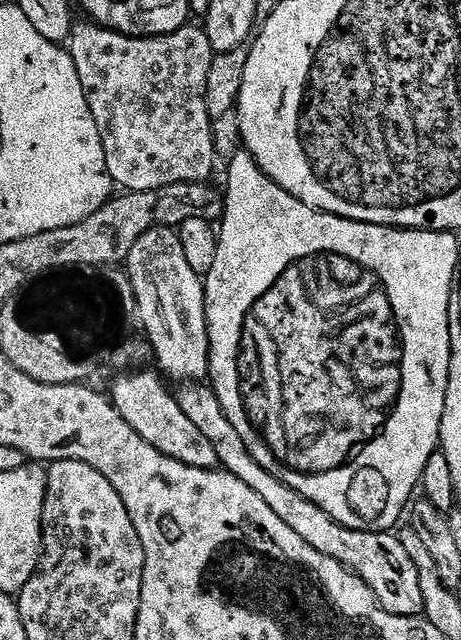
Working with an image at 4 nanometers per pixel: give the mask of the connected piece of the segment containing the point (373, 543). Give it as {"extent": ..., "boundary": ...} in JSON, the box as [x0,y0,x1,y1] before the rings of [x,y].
{"extent":[176,381,424,617],"boundary":[[[186,381],[179,389],[176,389],[176,396],[180,403],[180,411],[188,415],[188,419],[212,443],[216,450],[216,459],[219,466],[225,472],[236,475],[240,483],[248,483],[304,543],[316,547],[324,555],[336,559],[345,567],[356,574],[367,587],[374,592],[376,599],[392,615],[401,617],[417,617],[422,613],[424,607],[424,595],[420,595],[420,575],[416,575],[416,567],[412,559],[408,559],[408,551],[398,542],[397,536],[393,532],[383,531],[380,533],[365,533],[359,529],[346,529],[340,523],[336,523],[316,503],[304,499],[292,487],[280,483],[276,475],[264,471],[256,459],[248,453],[248,447],[244,447],[244,439],[236,435],[236,427],[232,427],[232,422],[228,420],[228,415],[224,415],[224,407],[220,407],[220,399],[214,394],[213,388],[202,381]]]}

